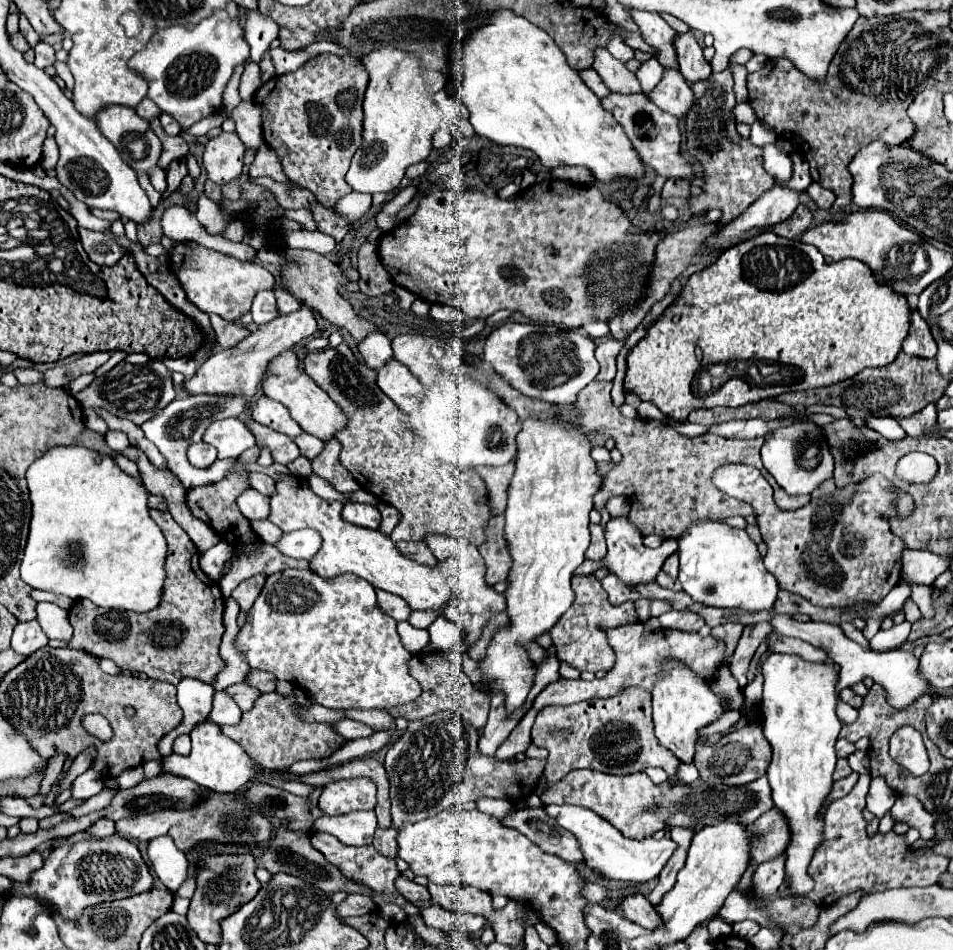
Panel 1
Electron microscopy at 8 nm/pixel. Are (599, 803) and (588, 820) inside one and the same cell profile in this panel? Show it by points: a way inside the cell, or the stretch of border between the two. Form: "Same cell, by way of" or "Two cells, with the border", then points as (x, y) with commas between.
Two cells, with the border (544, 806), (551, 804), (579, 805), (594, 811), (596, 815), (605, 819), (611, 826), (616, 827), (626, 837), (639, 840), (653, 837)

